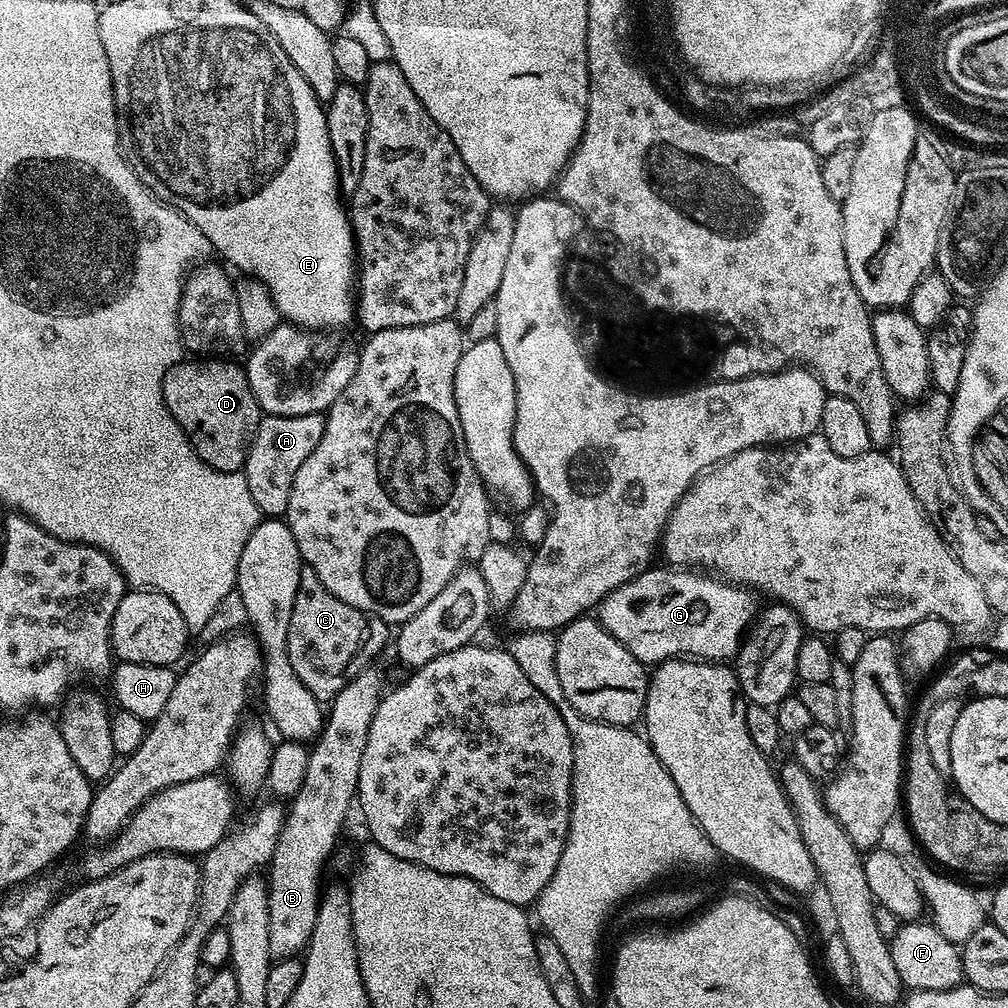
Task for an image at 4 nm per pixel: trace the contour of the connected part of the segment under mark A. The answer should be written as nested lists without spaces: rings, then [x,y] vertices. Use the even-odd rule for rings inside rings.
[[[323,412],[297,416],[265,415],[261,419],[260,425],[256,428],[256,437],[248,448],[242,471],[250,490],[250,497],[265,517],[280,518],[287,513],[294,474],[298,474],[298,466],[302,466],[302,462],[310,458],[314,446],[322,442],[325,419]]]

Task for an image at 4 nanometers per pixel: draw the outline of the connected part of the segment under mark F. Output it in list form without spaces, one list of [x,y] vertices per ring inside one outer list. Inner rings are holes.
[[[930,922],[901,923],[900,929],[890,937],[888,949],[890,950],[890,958],[894,960],[894,970],[898,970],[898,978],[905,989],[913,992],[918,990],[950,990],[956,988],[964,980],[964,963],[960,957],[961,949]]]

